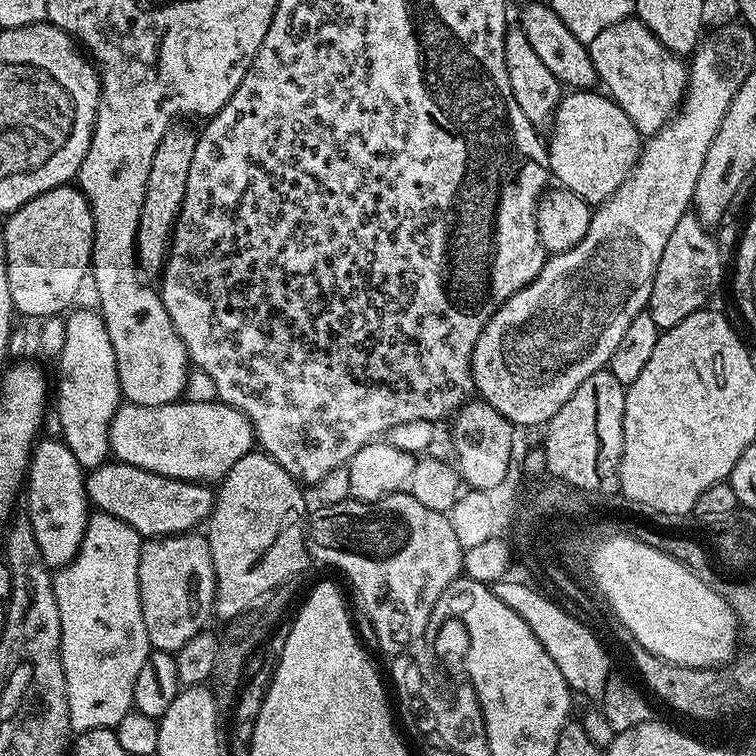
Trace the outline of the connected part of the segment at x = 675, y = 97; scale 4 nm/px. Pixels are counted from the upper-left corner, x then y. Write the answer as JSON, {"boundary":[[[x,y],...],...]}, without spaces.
{"boundary":[[[629,18],[614,22],[614,26],[606,26],[586,47],[599,83],[608,87],[607,95],[634,122],[641,137],[654,135],[676,115],[688,89],[688,64],[666,50],[642,21]]]}

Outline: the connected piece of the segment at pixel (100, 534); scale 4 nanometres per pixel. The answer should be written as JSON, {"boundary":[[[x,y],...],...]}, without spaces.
{"boundary":[[[97,511],[95,514],[89,515],[84,541],[72,563],[59,569],[53,575],[54,598],[58,598],[58,618],[60,619],[60,657],[62,658],[64,677],[66,678],[68,713],[70,714],[73,733],[89,732],[95,728],[115,729],[120,717],[133,711],[134,682],[138,682],[138,670],[142,670],[142,662],[146,662],[150,651],[148,635],[146,634],[146,622],[142,622],[142,602],[138,590],[138,562],[140,561],[141,547],[142,537],[129,524],[122,522],[117,516],[108,516],[102,511]]]}

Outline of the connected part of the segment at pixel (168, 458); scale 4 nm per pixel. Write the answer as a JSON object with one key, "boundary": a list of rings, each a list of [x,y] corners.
{"boundary":[[[184,398],[162,406],[124,402],[116,409],[108,427],[108,447],[121,464],[138,466],[166,478],[202,484],[223,480],[238,458],[253,451],[254,437],[246,414],[216,400],[194,402]]]}

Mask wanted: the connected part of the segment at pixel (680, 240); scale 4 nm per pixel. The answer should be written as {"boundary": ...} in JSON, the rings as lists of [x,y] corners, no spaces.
{"boundary":[[[694,214],[683,216],[662,250],[654,286],[650,290],[646,311],[662,330],[678,326],[682,318],[701,311],[716,292],[716,287],[726,280],[726,260],[719,254],[717,237]]]}

